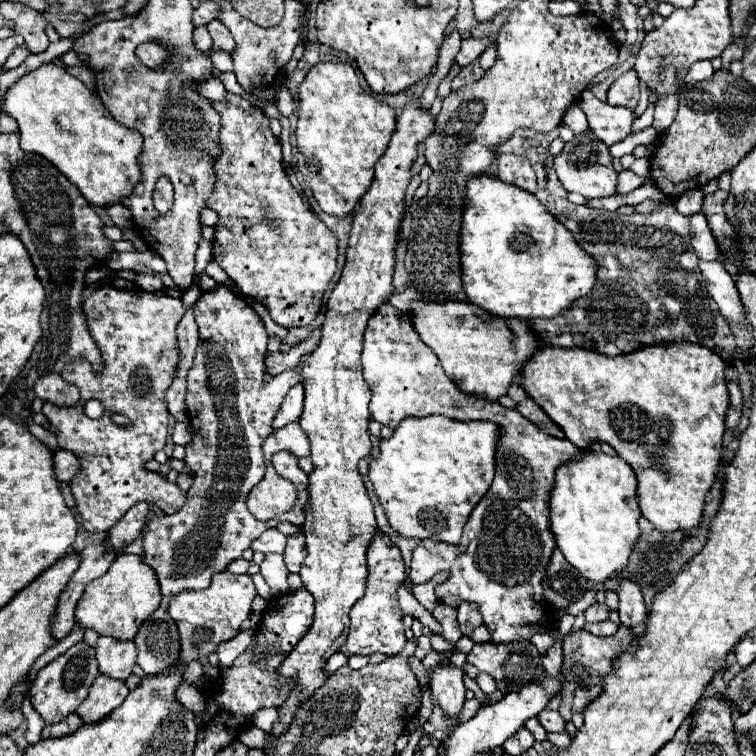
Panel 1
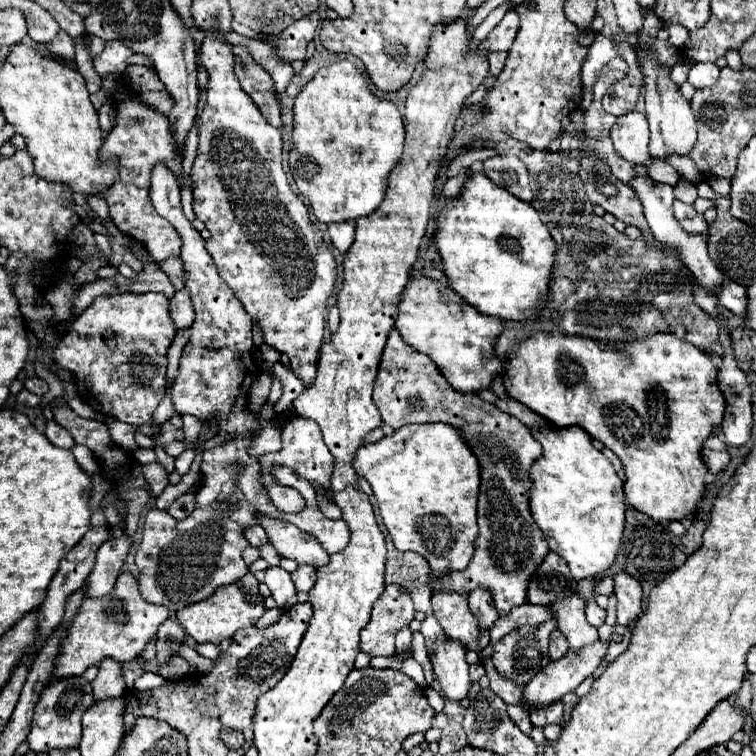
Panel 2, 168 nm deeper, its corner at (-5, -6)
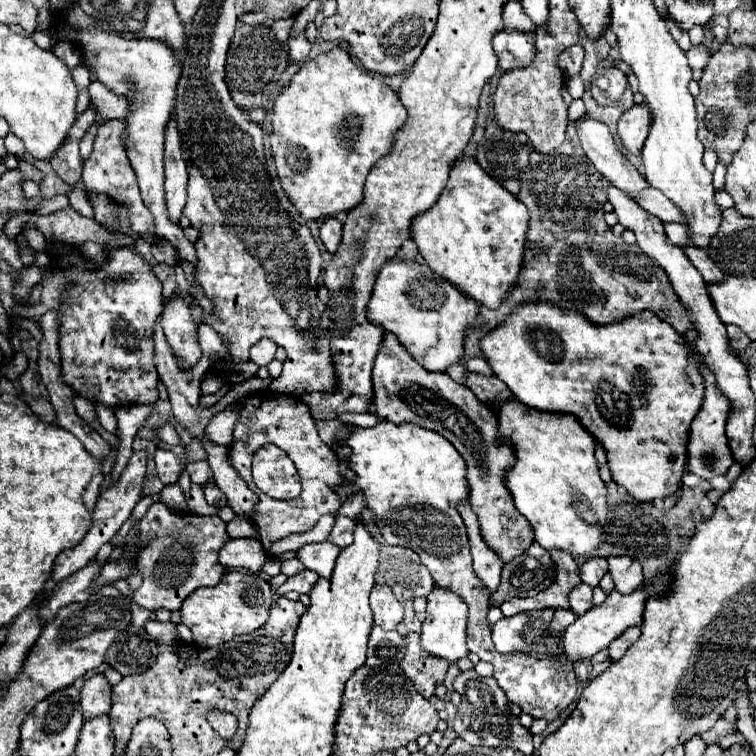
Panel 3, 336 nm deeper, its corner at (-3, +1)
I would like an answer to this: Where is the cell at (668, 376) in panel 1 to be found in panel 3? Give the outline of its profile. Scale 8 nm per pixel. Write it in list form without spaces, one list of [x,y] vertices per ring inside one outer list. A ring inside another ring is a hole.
[[[527,303],[527,305],[521,305],[519,309],[513,311],[513,315],[503,325],[493,329],[481,341],[481,349],[487,355],[487,361],[489,361],[489,365],[493,369],[493,373],[511,389],[511,393],[521,403],[531,405],[533,409],[541,409],[541,411],[559,411],[559,413],[575,415],[579,419],[579,423],[605,447],[613,481],[623,485],[633,499],[639,499],[639,501],[645,501],[645,503],[653,503],[655,499],[665,499],[665,497],[671,497],[671,495],[679,495],[681,479],[687,473],[689,427],[691,427],[693,417],[699,413],[699,407],[703,405],[703,397],[705,397],[705,379],[703,379],[701,369],[699,369],[701,357],[693,355],[693,351],[689,347],[691,345],[683,335],[679,335],[669,323],[663,323],[653,313],[641,313],[641,315],[629,317],[627,321],[613,323],[613,325],[593,325],[583,315],[559,311],[559,307],[555,307],[553,303]]]

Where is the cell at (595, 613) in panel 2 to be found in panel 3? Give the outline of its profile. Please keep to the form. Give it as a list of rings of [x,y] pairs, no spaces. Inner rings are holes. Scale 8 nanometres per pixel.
[[[581,583],[575,591],[571,591],[569,595],[569,603],[571,603],[571,609],[577,613],[577,615],[585,615],[591,607],[593,607],[593,589],[585,583]]]

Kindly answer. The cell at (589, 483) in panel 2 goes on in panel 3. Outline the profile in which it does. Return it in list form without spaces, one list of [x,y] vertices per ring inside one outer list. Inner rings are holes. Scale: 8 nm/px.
[[[499,399],[493,403],[499,419],[499,435],[513,439],[517,449],[517,461],[507,473],[507,489],[513,495],[515,507],[527,517],[535,531],[535,541],[547,551],[559,549],[573,557],[591,557],[599,549],[603,537],[603,525],[607,523],[607,485],[599,477],[599,465],[595,459],[595,437],[583,429],[575,415],[549,413],[527,407],[517,399]]]

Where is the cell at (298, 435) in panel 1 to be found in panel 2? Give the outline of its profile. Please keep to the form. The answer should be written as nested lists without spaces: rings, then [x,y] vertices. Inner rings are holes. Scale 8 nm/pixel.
[[[289,414],[285,418],[279,418],[281,424],[281,442],[283,448],[279,452],[271,452],[271,454],[263,454],[259,456],[259,466],[263,472],[263,476],[267,476],[267,472],[271,470],[273,464],[283,464],[283,466],[291,466],[295,468],[305,480],[309,480],[317,490],[323,490],[325,496],[329,500],[333,500],[333,492],[331,492],[331,474],[333,474],[333,456],[329,454],[323,438],[321,438],[321,430],[317,426],[317,422],[309,420],[309,418],[301,418],[297,414]]]

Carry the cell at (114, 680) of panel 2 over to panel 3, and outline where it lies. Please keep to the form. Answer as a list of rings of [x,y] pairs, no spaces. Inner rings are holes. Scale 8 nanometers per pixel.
[[[97,673],[85,681],[81,689],[81,707],[83,707],[83,717],[95,717],[109,711],[111,685],[103,673]]]

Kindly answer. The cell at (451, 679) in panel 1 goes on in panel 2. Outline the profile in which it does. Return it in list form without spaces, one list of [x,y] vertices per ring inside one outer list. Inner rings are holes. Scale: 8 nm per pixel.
[[[441,640],[435,642],[431,650],[431,666],[437,674],[439,684],[443,686],[447,700],[463,700],[467,698],[471,678],[469,664],[465,662],[465,644],[459,640]]]

